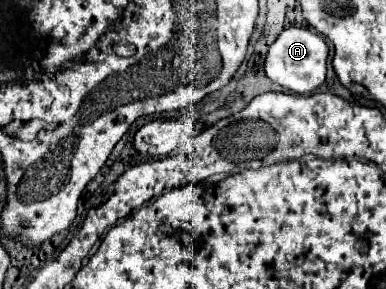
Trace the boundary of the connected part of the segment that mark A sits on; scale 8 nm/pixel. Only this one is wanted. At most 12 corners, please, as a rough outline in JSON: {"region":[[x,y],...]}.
{"region":[[288,27],[270,47],[268,79],[308,95],[324,83],[328,45]]}

